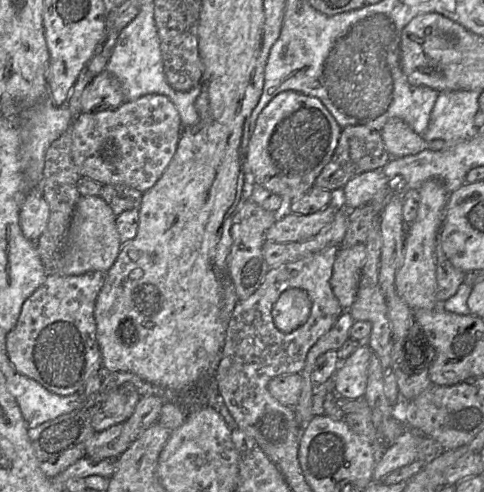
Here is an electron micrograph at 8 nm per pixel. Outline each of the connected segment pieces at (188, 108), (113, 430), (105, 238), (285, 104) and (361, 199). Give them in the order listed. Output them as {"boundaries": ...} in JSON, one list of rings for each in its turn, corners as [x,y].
{"boundaries":[[[[154,1],[142,5],[136,17],[119,32],[106,65],[106,70],[120,82],[125,100],[135,100],[146,94],[167,96],[179,113],[181,129],[183,130],[196,125],[199,121],[195,101],[201,91],[201,87],[198,84],[188,91],[180,92],[174,90],[166,81],[160,41],[154,19],[154,7]]],[[[119,423],[96,433],[87,444],[86,457],[92,459],[117,459],[131,446],[131,444],[124,441],[122,430],[123,423]]],[[[80,196],[71,219],[59,266],[54,272],[48,273],[75,276],[91,271],[102,271],[106,274],[123,244],[116,229],[115,217],[110,206],[100,196]]],[[[292,90],[273,97],[260,112],[251,132],[246,165],[254,182],[290,202],[315,186],[315,180],[331,160],[342,128],[316,97]]],[[[382,169],[364,172],[342,188],[343,207],[352,210],[367,205],[379,191],[386,189],[389,189],[389,182]]]]}

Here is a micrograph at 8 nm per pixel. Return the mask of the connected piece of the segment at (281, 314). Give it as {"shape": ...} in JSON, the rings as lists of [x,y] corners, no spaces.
{"shape":[[[289,288],[281,293],[272,308],[275,326],[284,333],[289,333],[303,325],[311,311],[311,301],[306,291]]]}

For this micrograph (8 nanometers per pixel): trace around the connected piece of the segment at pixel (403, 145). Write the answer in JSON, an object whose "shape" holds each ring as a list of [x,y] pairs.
{"shape":[[[398,118],[388,120],[381,129],[380,135],[392,158],[415,155],[427,149],[427,143],[423,138]]]}

